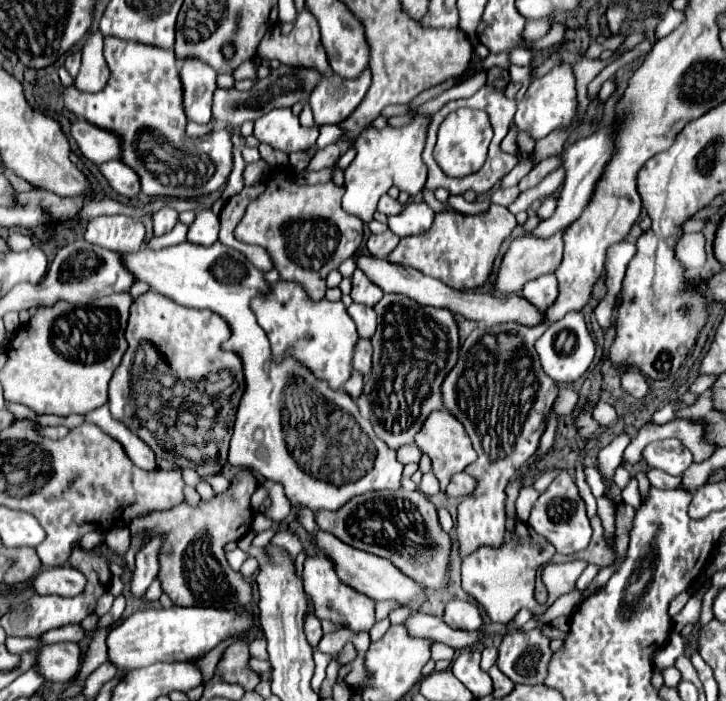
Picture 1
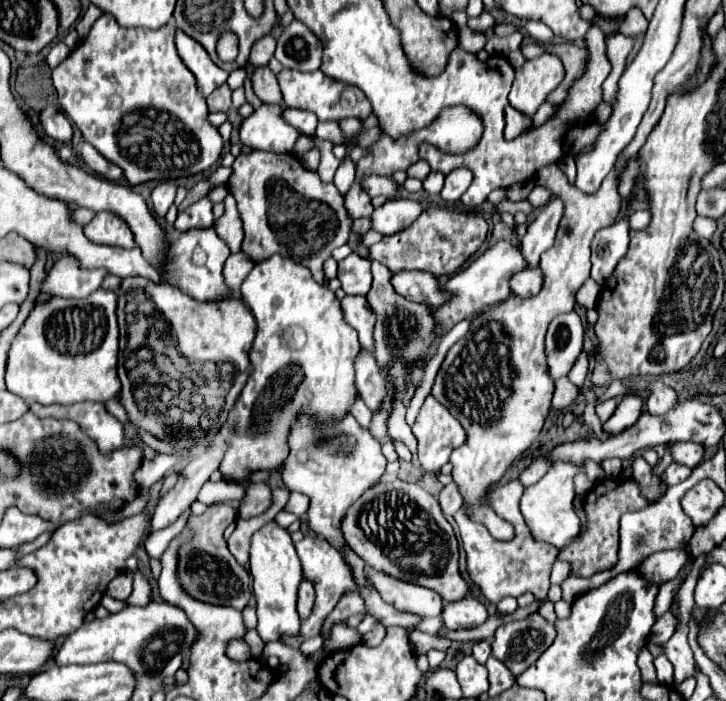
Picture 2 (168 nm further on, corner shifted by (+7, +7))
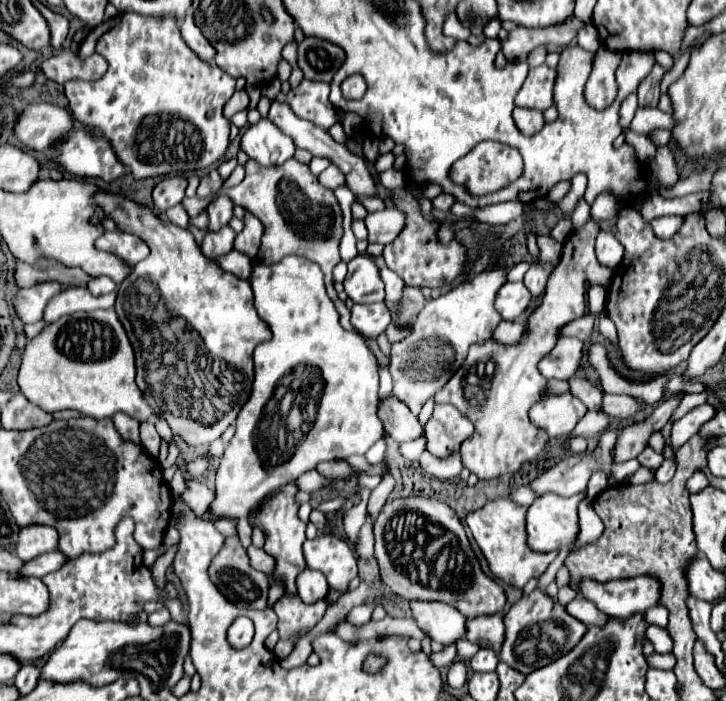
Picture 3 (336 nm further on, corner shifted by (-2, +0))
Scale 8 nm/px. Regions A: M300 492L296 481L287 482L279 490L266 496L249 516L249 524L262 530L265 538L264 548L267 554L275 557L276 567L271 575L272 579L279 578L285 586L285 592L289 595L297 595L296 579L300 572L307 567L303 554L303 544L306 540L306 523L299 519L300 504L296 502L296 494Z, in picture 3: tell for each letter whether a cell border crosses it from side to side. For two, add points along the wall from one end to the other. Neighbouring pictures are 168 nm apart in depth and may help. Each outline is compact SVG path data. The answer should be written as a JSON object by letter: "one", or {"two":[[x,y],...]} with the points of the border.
{"A":"one"}

